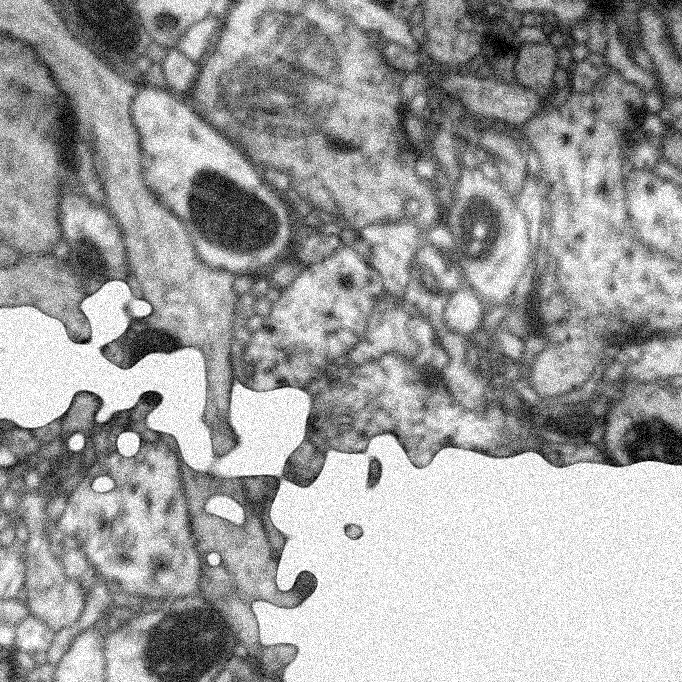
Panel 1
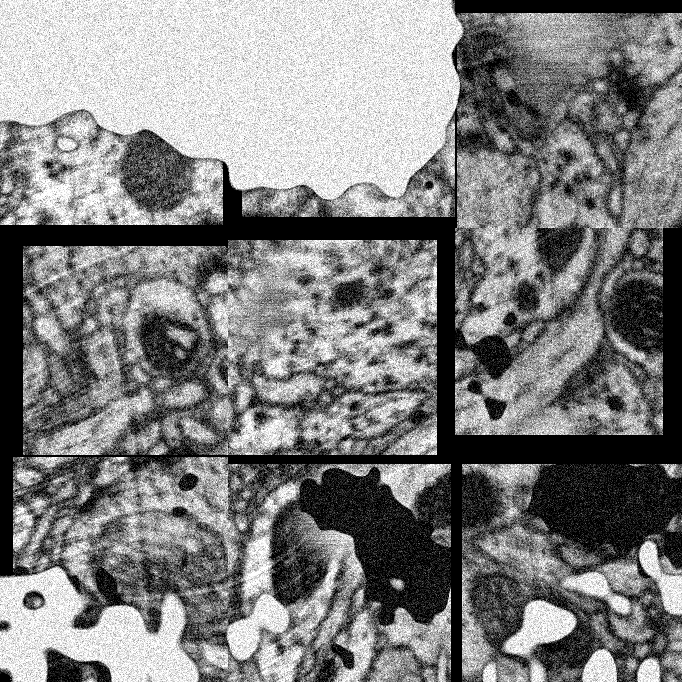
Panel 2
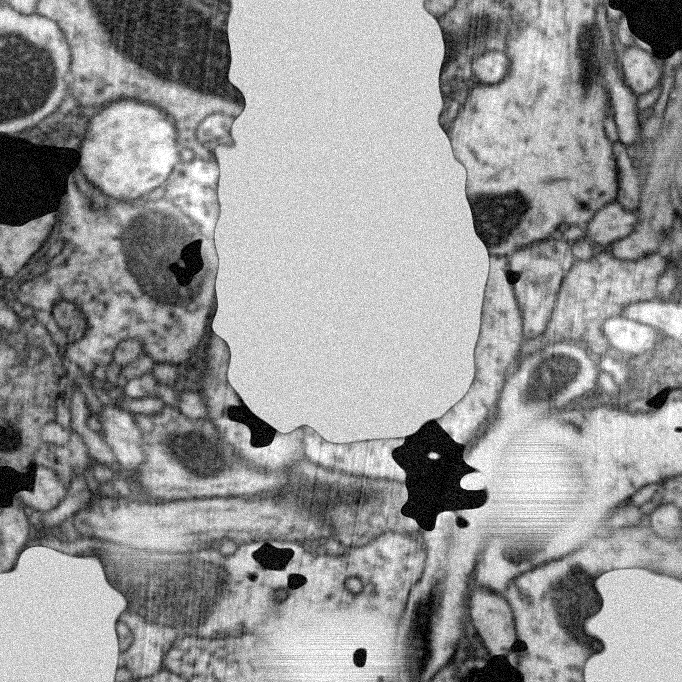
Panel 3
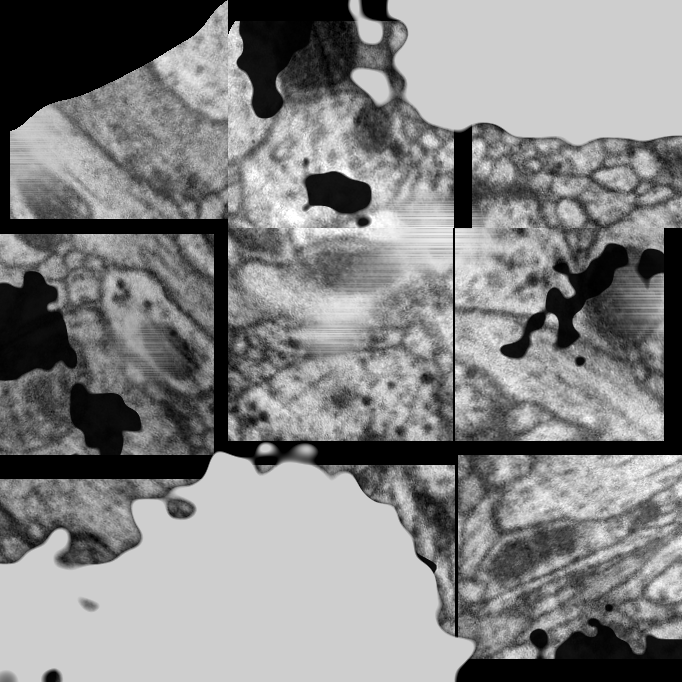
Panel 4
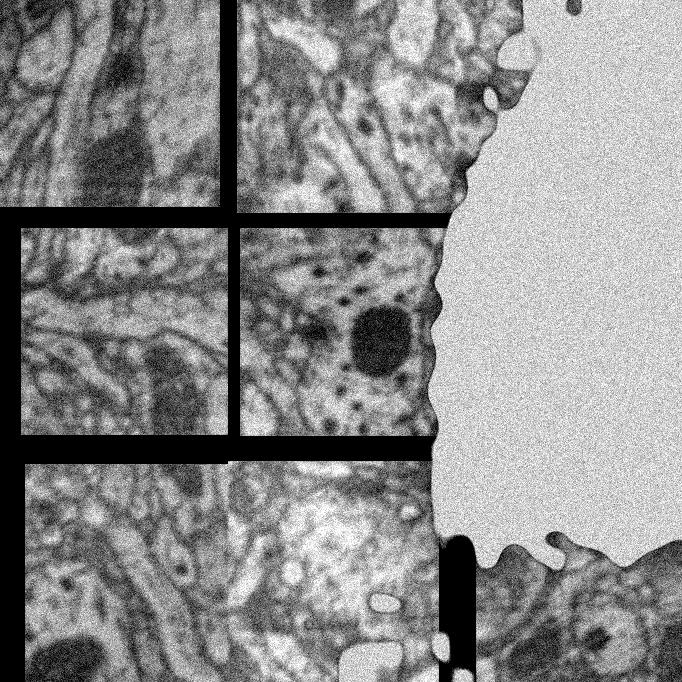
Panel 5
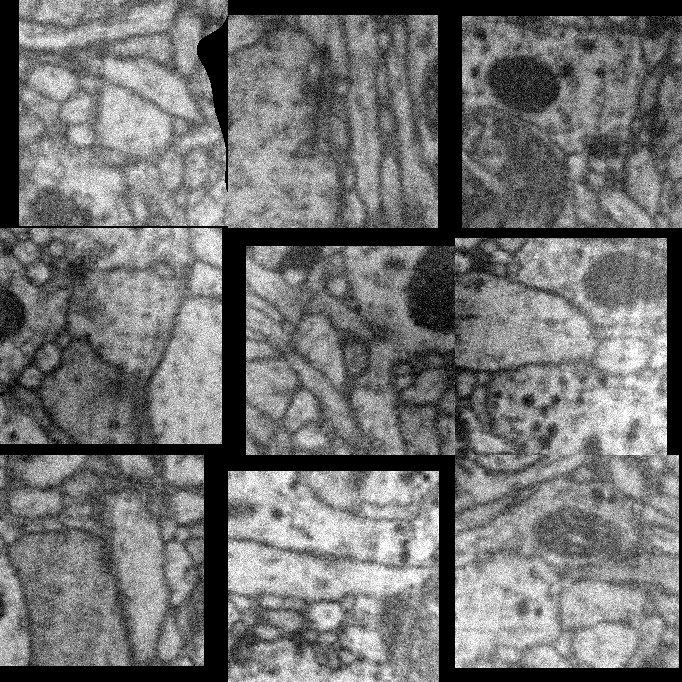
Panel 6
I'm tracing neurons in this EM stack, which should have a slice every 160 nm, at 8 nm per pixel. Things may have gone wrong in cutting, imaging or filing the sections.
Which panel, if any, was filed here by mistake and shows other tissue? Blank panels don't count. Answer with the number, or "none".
3

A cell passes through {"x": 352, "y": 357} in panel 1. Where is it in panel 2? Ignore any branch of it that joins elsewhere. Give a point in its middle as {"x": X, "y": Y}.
{"x": 304, "y": 389}

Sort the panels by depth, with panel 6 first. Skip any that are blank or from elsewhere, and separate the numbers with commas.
6, 5, 4, 1, 2

